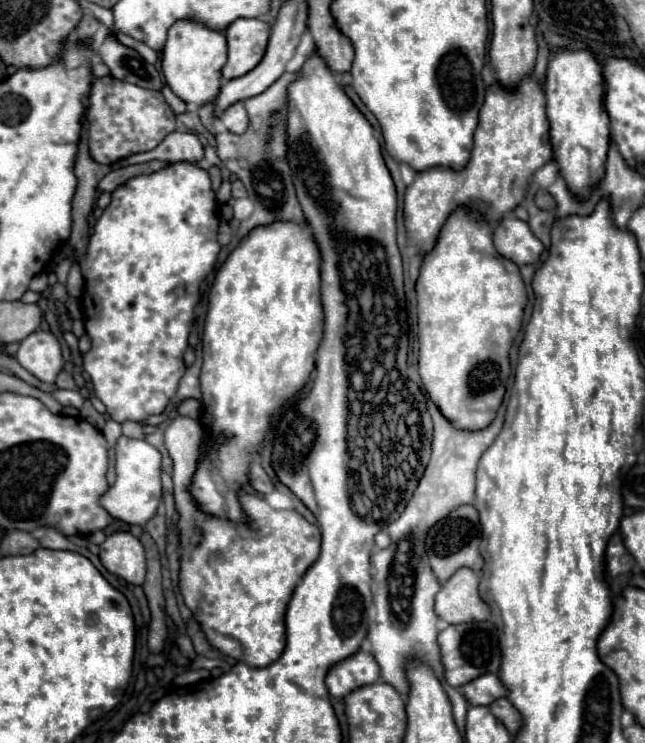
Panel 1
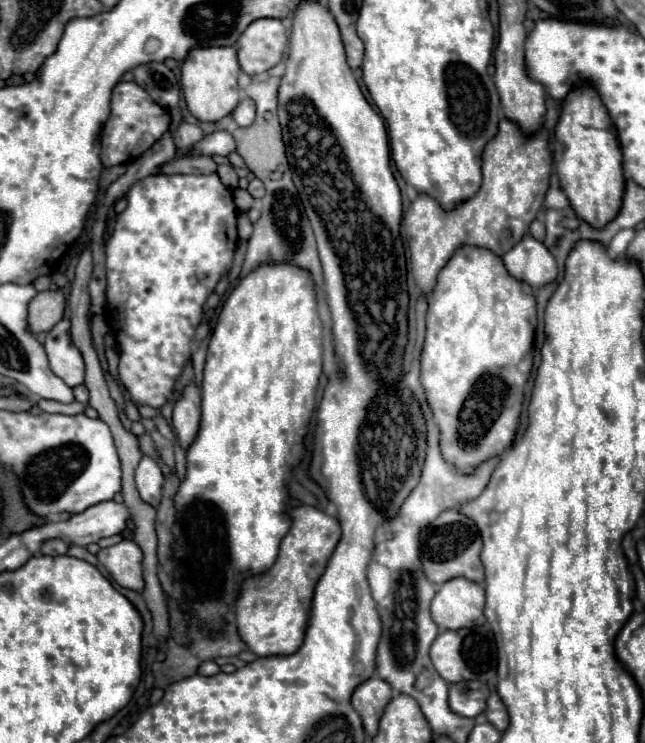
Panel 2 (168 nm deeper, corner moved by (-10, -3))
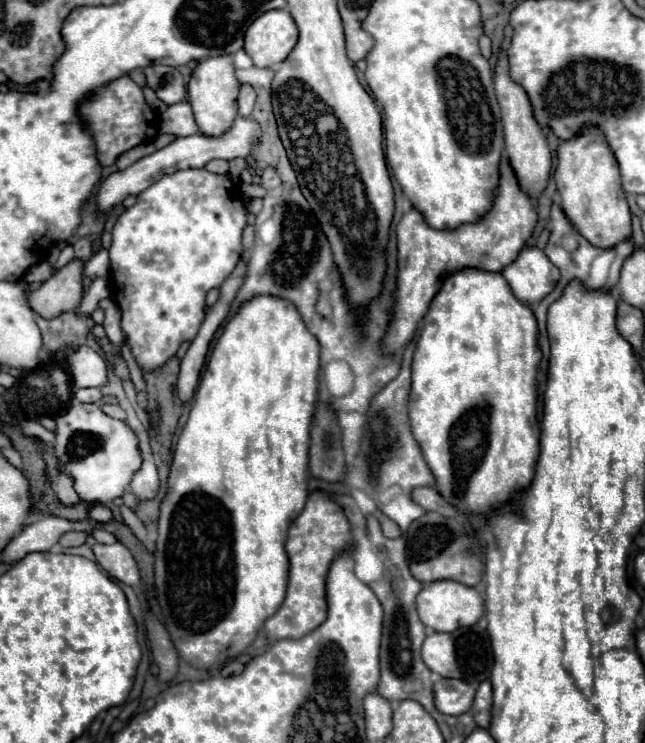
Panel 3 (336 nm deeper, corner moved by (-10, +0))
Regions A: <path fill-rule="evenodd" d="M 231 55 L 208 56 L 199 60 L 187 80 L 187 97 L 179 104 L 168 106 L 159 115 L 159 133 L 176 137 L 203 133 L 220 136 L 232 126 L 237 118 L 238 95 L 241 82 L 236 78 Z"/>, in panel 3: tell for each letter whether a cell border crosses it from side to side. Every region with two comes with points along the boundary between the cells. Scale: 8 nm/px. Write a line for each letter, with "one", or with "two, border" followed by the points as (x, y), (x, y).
A: two, border (186, 99), (191, 107), (199, 132)

